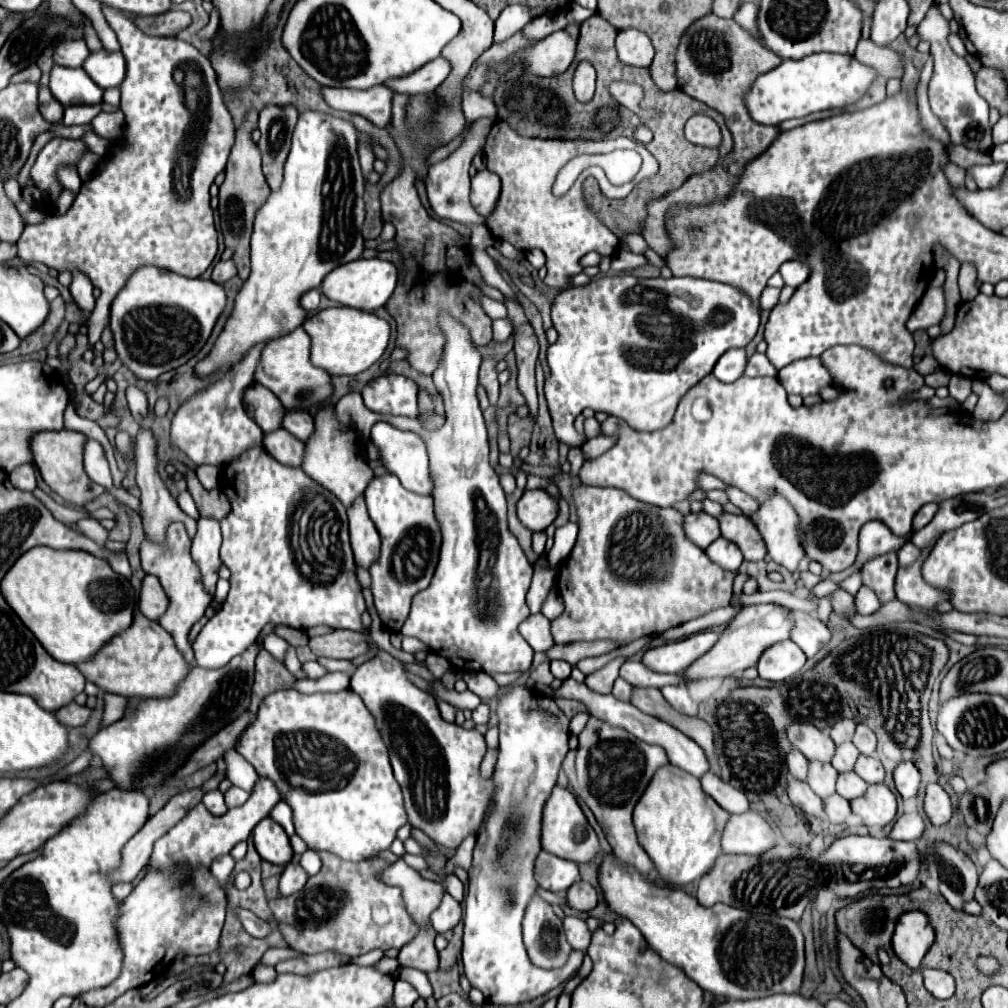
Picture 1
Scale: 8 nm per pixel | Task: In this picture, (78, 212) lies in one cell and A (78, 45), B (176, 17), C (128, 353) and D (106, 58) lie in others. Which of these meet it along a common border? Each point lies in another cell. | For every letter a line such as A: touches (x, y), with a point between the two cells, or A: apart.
A: apart
B: touches (149, 34)
C: touches (135, 271)
D: touches (125, 68)

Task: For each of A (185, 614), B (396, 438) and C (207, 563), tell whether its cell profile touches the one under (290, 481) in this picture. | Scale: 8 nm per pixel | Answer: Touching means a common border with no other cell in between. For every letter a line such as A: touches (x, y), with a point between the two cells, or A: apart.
A: touches (194, 656)
B: apart
C: touches (221, 543)

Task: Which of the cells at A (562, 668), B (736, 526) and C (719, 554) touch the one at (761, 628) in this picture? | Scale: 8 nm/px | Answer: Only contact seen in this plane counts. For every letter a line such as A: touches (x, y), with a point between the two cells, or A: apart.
A: apart
B: apart
C: apart

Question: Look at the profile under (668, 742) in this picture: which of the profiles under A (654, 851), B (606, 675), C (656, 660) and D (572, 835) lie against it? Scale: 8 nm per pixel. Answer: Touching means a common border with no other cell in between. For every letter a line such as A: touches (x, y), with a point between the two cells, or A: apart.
A: touches (684, 770)
B: touches (594, 690)
C: apart
D: apart

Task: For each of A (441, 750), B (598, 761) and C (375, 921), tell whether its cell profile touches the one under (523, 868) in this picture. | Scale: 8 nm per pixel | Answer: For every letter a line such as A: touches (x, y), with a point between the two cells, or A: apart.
A: touches (488, 805)
B: touches (563, 761)
C: apart

